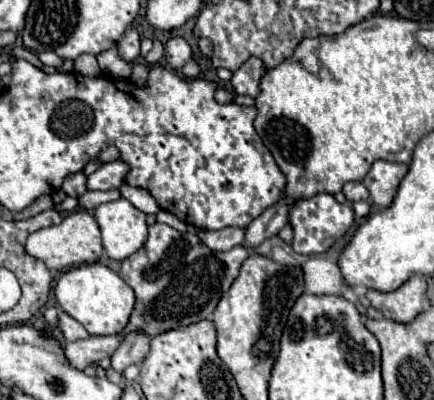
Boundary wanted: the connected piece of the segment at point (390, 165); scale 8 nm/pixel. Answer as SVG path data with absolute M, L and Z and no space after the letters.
M376 160L364 178L364 186L368 188L372 202L382 208L390 206L406 172L408 164Z

